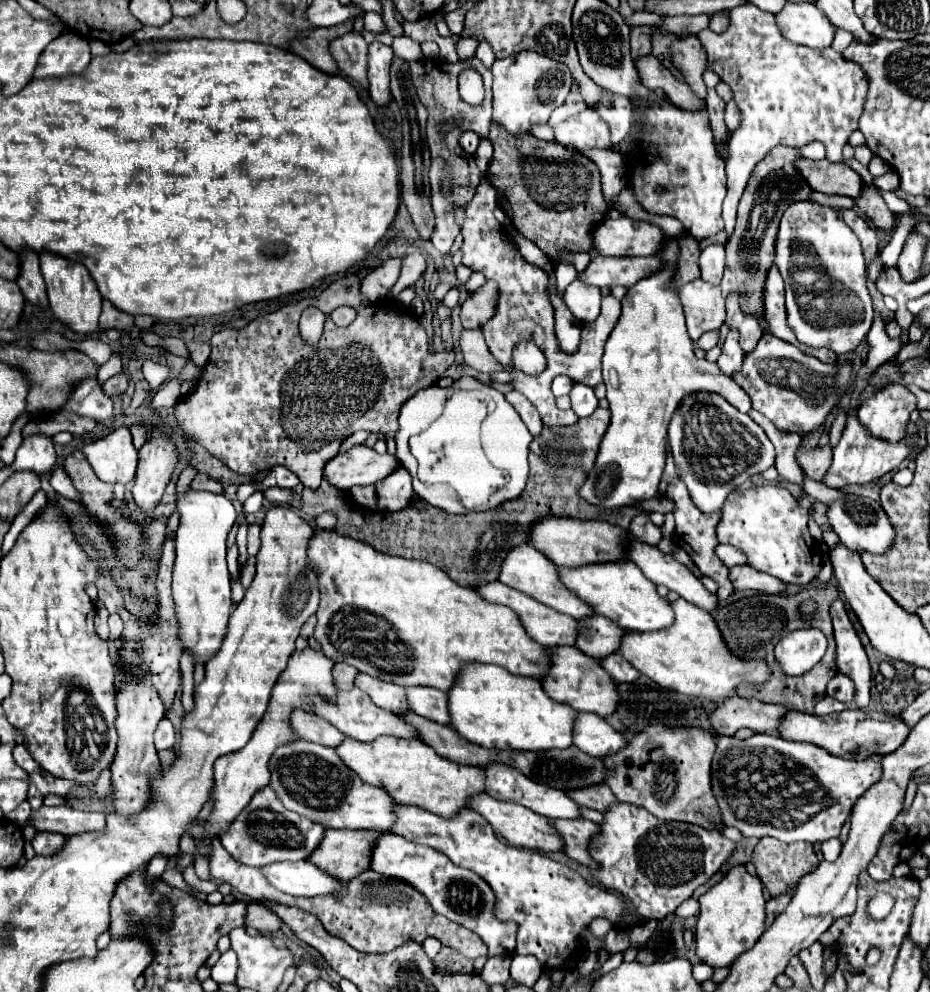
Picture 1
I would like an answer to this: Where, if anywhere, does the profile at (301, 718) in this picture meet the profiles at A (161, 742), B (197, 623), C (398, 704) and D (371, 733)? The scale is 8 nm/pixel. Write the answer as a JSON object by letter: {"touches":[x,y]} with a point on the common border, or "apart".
{"A":"apart","B":"apart","C":"apart","D":{"touches":[331,723]}}

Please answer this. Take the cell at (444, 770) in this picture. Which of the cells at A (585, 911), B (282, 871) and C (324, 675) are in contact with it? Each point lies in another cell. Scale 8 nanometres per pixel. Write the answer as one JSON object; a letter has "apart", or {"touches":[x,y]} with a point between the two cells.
{"A":{"touches":[432,812]},"B":"apart","C":"apart"}

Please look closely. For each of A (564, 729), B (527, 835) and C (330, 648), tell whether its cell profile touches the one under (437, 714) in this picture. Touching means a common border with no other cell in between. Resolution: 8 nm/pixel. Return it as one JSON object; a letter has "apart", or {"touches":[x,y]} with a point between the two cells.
{"A":{"touches":[448,708]},"B":"apart","C":{"touches":[426,686]}}

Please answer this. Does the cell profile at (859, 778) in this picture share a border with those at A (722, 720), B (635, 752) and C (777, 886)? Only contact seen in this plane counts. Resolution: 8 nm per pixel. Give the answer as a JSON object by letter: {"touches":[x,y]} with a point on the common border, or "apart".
{"A":{"touches":[766,732]},"B":{"touches":[711,783]},"C":{"touches":[783,841]}}

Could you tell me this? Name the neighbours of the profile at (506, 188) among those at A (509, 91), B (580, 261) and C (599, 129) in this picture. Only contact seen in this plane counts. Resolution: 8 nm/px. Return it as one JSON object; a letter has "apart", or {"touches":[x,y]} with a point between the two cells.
{"A":{"touches":[507,129]},"B":{"touches":[571,252]},"C":{"touches":[559,143]}}

